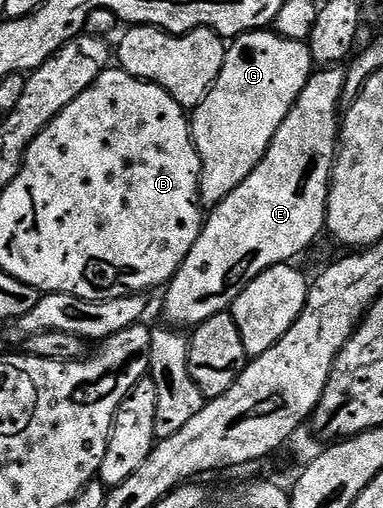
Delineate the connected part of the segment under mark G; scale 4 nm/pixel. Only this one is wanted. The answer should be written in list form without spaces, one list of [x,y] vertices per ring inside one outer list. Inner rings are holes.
[[[254,31],[242,33],[232,38],[225,50],[223,71],[219,71],[219,79],[211,87],[211,91],[199,102],[191,113],[193,142],[201,160],[201,203],[212,207],[219,204],[263,159],[271,139],[275,139],[275,131],[287,119],[291,107],[299,99],[303,87],[307,87],[310,77],[315,72],[315,62],[308,44],[303,41],[283,39],[272,31]]]

